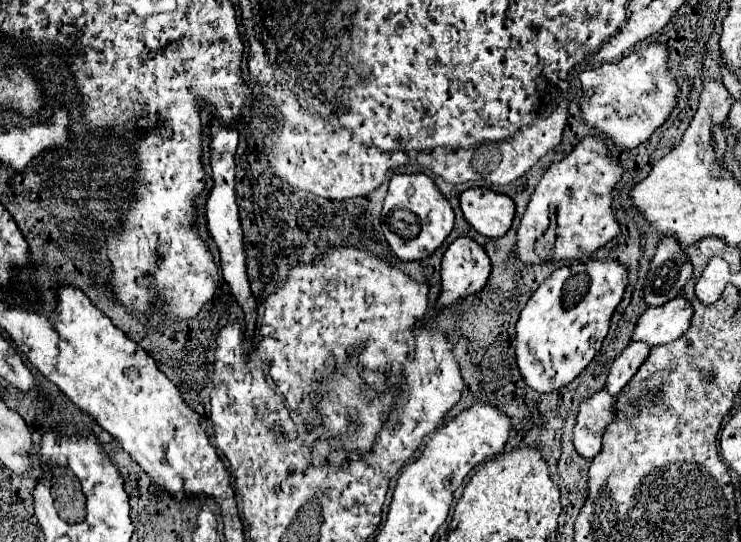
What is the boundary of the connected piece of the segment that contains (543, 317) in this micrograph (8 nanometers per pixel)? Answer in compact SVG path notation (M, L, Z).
M590 258L556 268L532 294L516 326L516 358L522 378L536 392L570 384L600 350L610 318L628 286L628 270L614 258Z

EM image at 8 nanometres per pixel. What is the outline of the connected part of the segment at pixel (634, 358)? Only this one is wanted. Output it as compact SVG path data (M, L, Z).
M632 342L628 348L624 348L624 352L614 360L610 368L610 374L606 380L608 392L616 396L630 382L630 378L638 372L638 368L648 358L648 354L650 354L650 346L644 342Z

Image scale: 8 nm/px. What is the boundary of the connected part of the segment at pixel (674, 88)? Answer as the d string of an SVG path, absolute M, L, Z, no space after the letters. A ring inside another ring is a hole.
M652 42L646 48L636 50L636 52L628 54L628 56L624 56L616 64L610 62L610 64L602 64L600 68L582 72L580 74L580 82L582 82L584 94L582 94L582 100L580 100L580 110L582 110L584 120L590 126L600 128L622 150L632 150L640 142L646 142L650 138L650 134L668 120L670 112L676 106L676 96L680 92L674 76L670 74L668 60L670 60L668 46L666 44L660 44L660 42Z

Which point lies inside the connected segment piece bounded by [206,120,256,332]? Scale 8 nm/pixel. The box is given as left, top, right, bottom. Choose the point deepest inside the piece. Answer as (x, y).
(222, 213)

